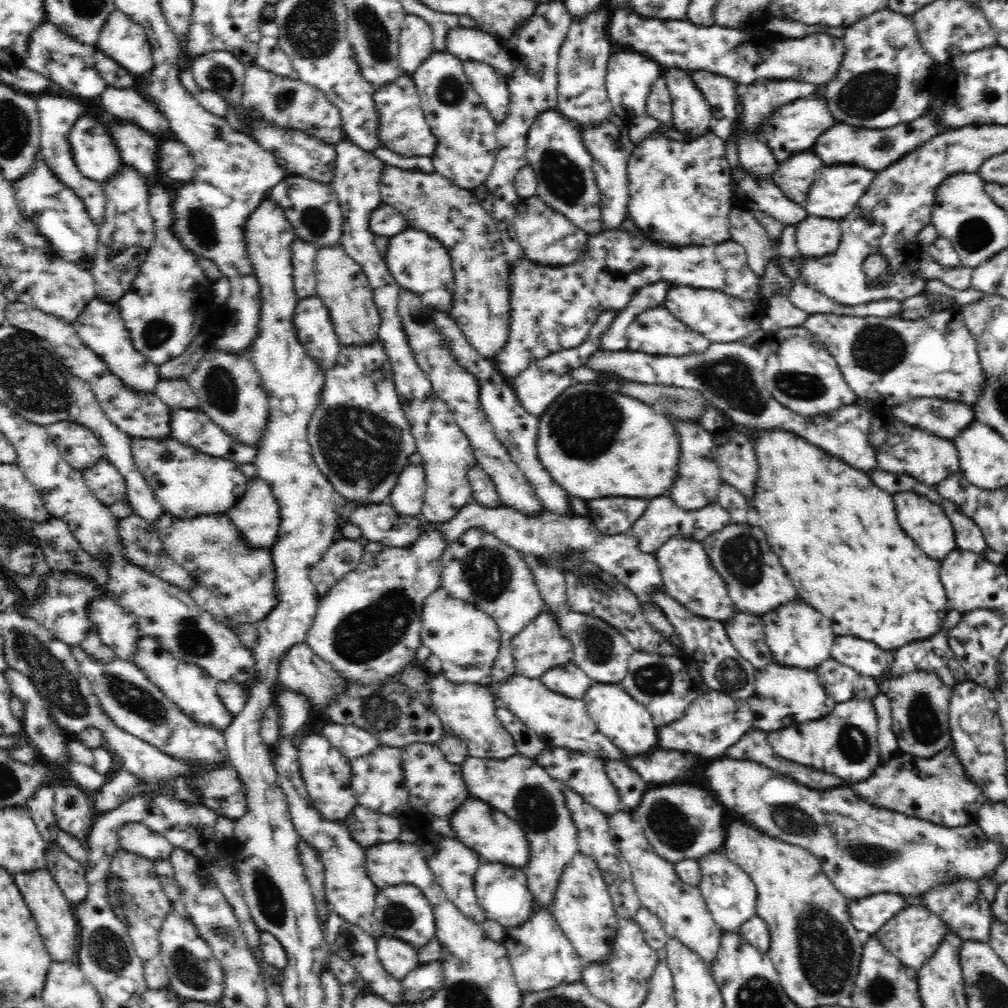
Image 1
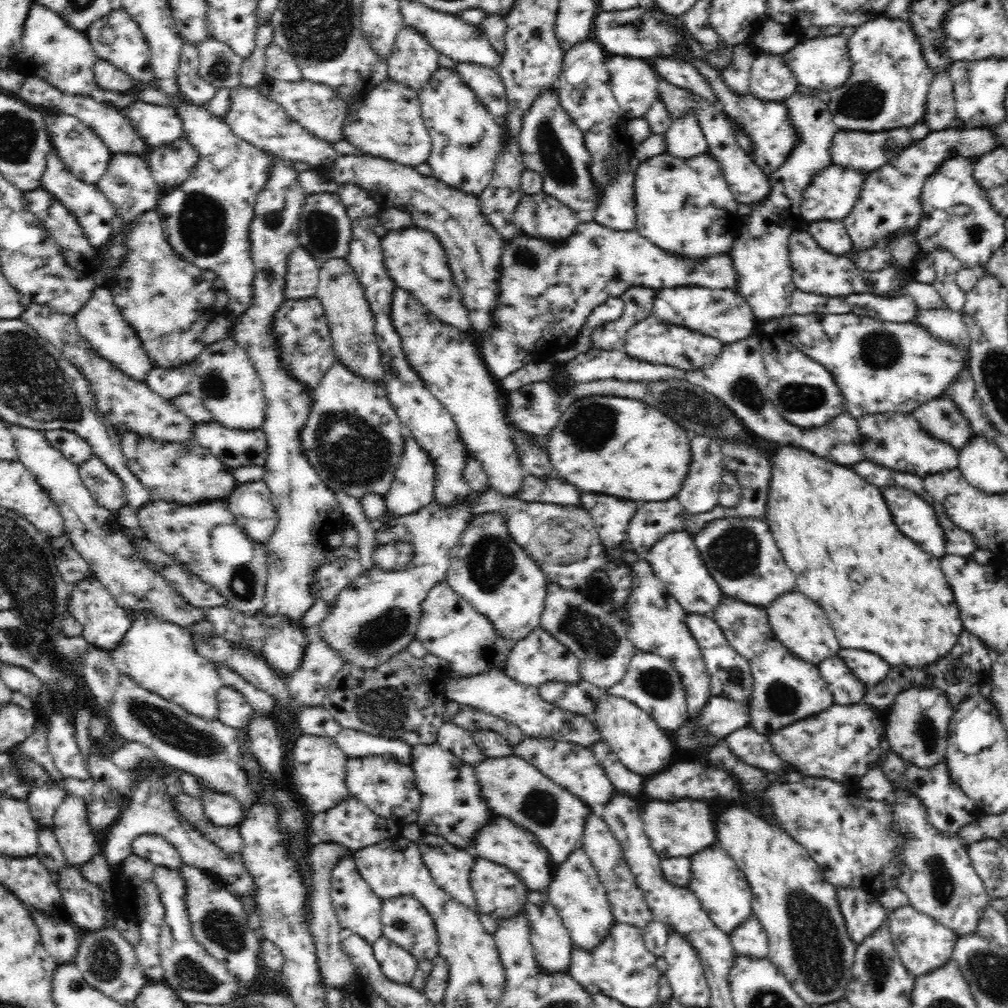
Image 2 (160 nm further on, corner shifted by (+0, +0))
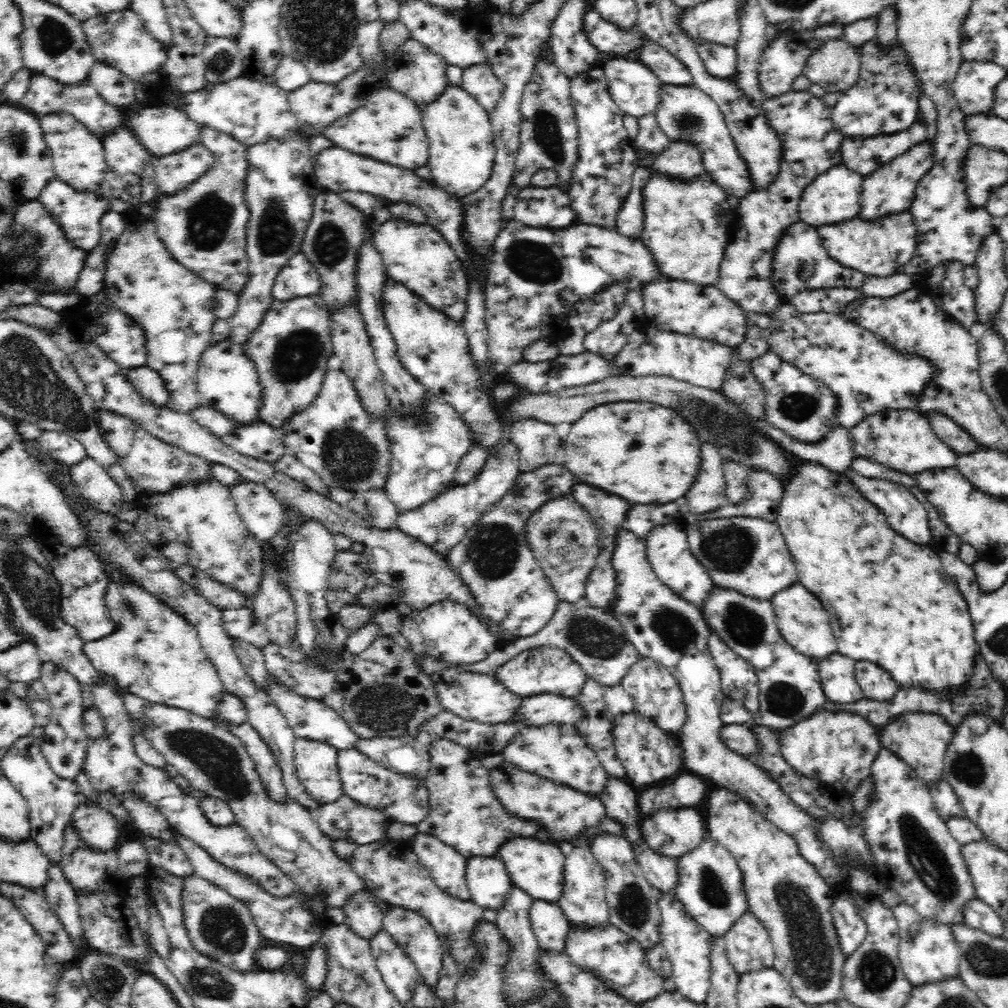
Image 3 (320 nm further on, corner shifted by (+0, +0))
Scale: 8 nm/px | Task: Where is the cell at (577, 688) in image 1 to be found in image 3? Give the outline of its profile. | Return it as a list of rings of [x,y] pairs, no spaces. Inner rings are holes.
[[[540,694],[524,698],[510,723],[519,728],[539,727],[550,723],[576,725],[582,714],[582,706],[578,705],[574,697]]]

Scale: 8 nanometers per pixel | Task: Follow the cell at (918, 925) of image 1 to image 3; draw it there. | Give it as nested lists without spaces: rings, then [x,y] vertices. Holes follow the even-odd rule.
[[[902,902],[894,906],[893,913],[899,924],[899,959],[902,968],[904,969],[906,978],[912,983],[912,986],[922,986],[926,983],[942,982],[946,979],[951,979],[959,976],[959,964],[961,954],[956,939],[952,935],[949,925],[935,921],[934,919],[924,918],[920,916],[914,908]]]

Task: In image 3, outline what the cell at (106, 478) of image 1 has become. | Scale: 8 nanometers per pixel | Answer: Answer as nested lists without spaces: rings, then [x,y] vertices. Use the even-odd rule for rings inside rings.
[[[87,456],[70,466],[70,475],[80,494],[94,508],[116,514],[124,501],[122,489],[102,465]]]

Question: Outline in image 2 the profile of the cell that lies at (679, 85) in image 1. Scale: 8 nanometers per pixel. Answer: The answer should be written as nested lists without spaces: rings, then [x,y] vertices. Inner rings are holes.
[[[684,116],[681,119],[671,121],[670,128],[665,134],[666,155],[672,157],[678,157],[680,159],[689,159],[703,155],[707,152],[707,141],[703,138],[704,134],[700,125],[698,125],[698,119],[694,116]]]

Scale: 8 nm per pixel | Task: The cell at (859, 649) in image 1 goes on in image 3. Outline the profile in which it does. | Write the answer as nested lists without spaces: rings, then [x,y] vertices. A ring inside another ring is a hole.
[[[856,662],[856,680],[866,700],[890,701],[898,692],[898,684],[886,670],[870,662]]]

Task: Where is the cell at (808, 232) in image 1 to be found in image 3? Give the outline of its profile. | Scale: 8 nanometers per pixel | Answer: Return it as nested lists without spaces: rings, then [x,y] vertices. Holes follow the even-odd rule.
[[[908,211],[895,213],[876,220],[860,218],[824,225],[817,228],[820,244],[826,249],[830,260],[838,261],[847,269],[864,273],[873,278],[896,273],[896,268],[906,264],[916,252],[917,228]]]

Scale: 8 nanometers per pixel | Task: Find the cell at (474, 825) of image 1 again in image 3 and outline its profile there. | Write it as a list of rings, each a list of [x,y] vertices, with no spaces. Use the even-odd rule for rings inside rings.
[[[514,838],[497,852],[514,885],[525,890],[534,900],[557,903],[562,896],[566,851],[554,842],[534,838]]]

